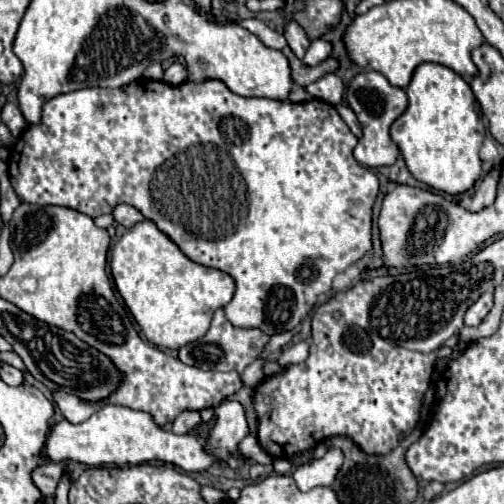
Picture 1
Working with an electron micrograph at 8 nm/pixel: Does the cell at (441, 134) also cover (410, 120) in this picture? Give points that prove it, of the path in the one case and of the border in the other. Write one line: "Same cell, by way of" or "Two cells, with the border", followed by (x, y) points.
Same cell, by way of (411, 122)

